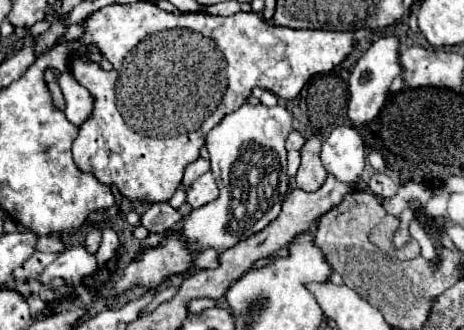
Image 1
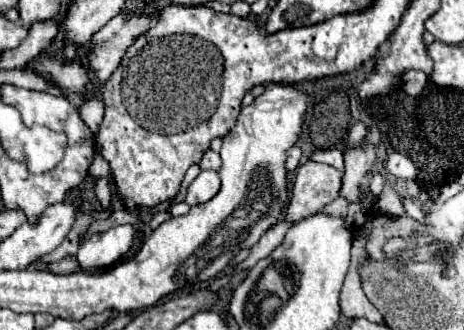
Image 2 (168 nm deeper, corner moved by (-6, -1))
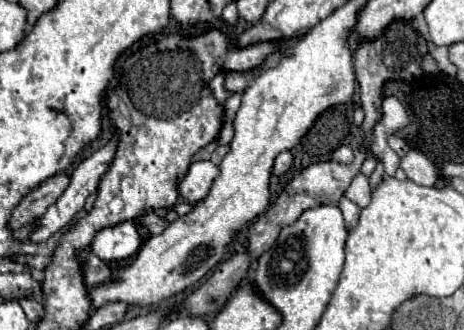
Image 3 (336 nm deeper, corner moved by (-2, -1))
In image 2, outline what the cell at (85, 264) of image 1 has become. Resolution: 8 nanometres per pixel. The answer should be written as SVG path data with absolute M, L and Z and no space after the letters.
M117 225L105 233L95 233L81 245L77 253L79 265L83 269L111 267L131 249L133 235L135 231L131 225Z

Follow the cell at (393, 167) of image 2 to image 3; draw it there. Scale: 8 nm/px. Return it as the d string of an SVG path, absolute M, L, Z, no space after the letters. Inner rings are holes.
M409 151L403 159L401 159L401 165L399 165L405 175L417 183L417 185L433 185L437 181L437 169L435 165L419 151ZM435 169L435 171L433 171Z

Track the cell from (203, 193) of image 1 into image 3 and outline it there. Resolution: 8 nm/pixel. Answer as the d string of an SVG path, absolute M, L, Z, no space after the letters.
M199 161L199 163L191 163L185 179L179 183L179 193L185 201L199 203L201 199L207 197L213 179L219 175L217 165L213 165L211 161Z

